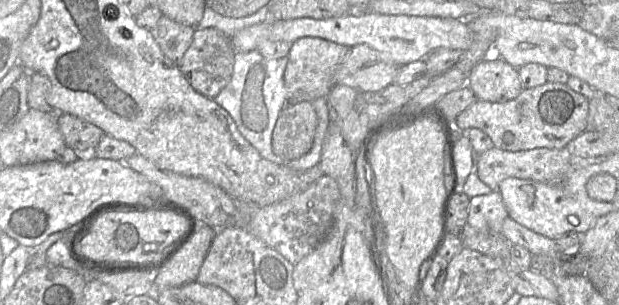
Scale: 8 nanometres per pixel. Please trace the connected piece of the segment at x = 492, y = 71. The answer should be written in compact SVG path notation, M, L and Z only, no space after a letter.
M498 54L478 62L467 76L466 85L479 100L503 103L515 99L523 90L518 68Z

